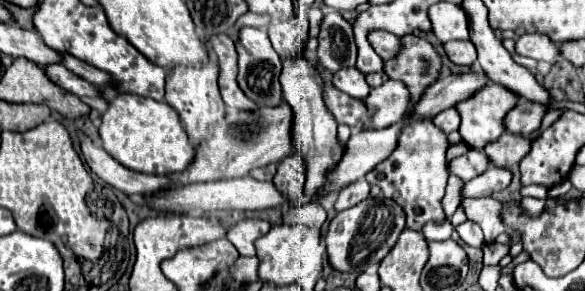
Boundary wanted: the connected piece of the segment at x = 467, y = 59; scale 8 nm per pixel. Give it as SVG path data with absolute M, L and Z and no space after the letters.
M448 41L444 43L444 51L456 65L472 65L476 61L476 49L472 41Z

